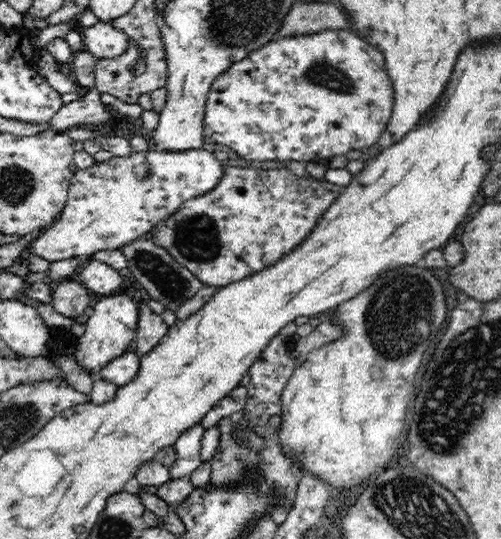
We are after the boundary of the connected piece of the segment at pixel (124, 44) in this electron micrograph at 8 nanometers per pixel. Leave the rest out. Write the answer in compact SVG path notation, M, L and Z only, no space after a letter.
M108 22L86 27L82 35L83 49L89 50L97 60L121 57L132 45L131 37Z

